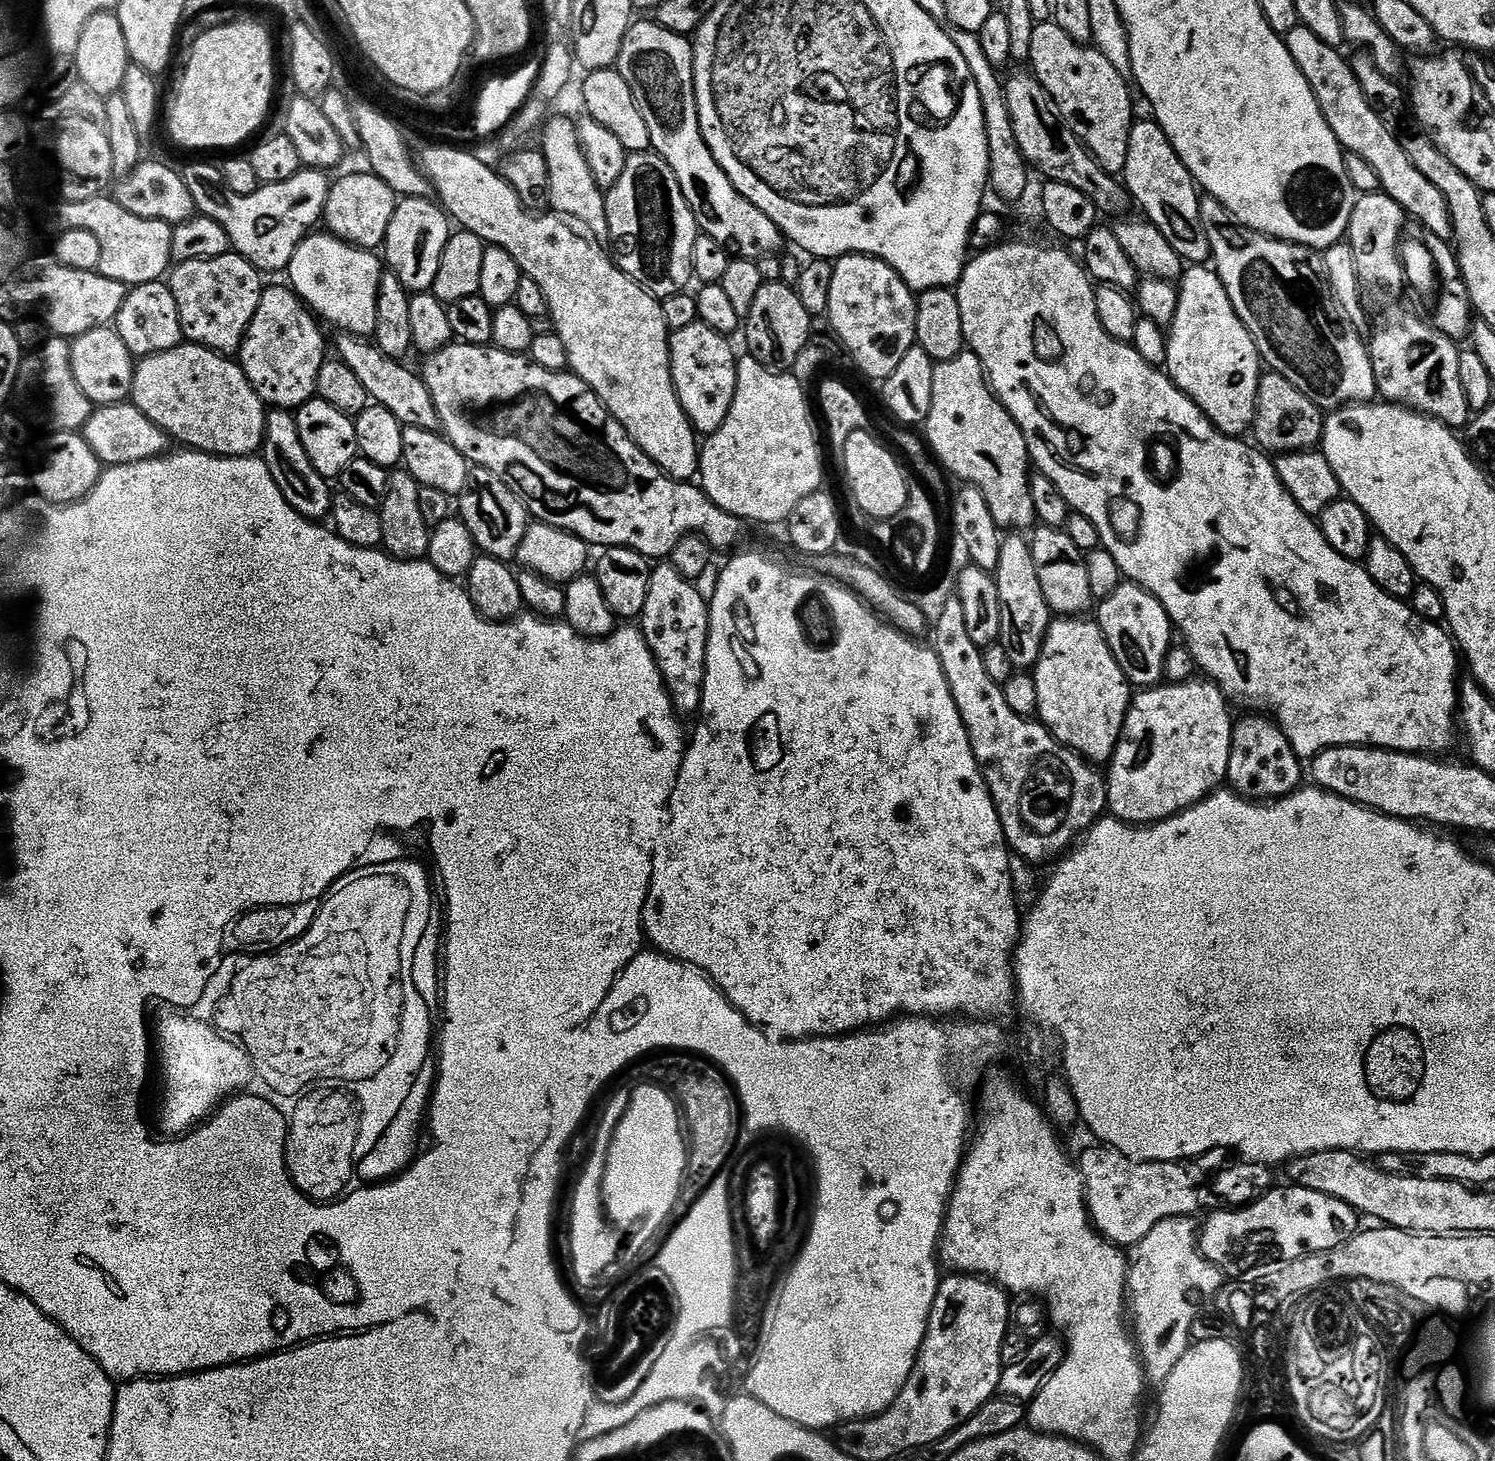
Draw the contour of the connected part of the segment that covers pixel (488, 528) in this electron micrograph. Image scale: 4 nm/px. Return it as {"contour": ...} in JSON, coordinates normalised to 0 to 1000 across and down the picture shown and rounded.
{"contour":[[[316,320],[314,322],[312,333],[306,340],[306,353],[314,363],[319,376],[323,380],[332,381],[338,385],[342,384],[344,381],[346,374],[349,371],[355,358],[355,351],[349,343],[332,326],[328,324],[324,320],[320,320]]]}

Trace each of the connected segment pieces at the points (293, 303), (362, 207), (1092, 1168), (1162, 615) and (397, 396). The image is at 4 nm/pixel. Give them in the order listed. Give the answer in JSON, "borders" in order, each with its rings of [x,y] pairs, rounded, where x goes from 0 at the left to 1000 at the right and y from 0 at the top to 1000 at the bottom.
{"borders":[[[[195,196],[175,199],[173,212],[161,235],[159,248],[177,277],[197,281],[212,270],[213,256],[218,246],[213,223],[212,217]]],[[[248,117],[235,118],[228,123],[221,124],[219,135],[215,147],[215,153],[221,161],[239,170],[252,171],[258,163],[258,157],[261,155],[261,149],[264,146],[266,134],[261,127],[251,120]]],[[[740,784],[728,786],[721,793],[722,805],[725,807],[725,821],[728,822],[728,831],[730,834],[733,843],[743,849],[747,853],[759,853],[762,849],[767,847],[775,836],[783,832],[797,832],[802,827],[807,828],[816,828],[819,826],[819,819],[813,819],[811,813],[808,813],[808,789],[804,790],[805,797],[799,794],[790,794],[789,795],[767,795],[766,794],[757,794],[754,788],[748,789]]],[[[750,398],[735,413],[732,417],[734,419],[732,419],[732,424],[755,469],[765,472],[777,467],[779,465],[779,450],[785,441],[785,428],[777,412],[775,412],[775,409],[772,409],[772,407],[769,407],[763,400]]],[[[232,229],[225,229],[224,243],[237,256],[239,256],[239,261],[245,264],[247,272],[251,276],[256,277],[264,286],[266,286],[268,290],[274,293],[284,293],[288,296],[294,293],[294,287],[292,285],[292,279],[286,265],[284,264],[283,257],[275,255],[272,252],[272,248],[262,246],[256,240],[253,240],[251,235],[240,230],[233,230]]]]}

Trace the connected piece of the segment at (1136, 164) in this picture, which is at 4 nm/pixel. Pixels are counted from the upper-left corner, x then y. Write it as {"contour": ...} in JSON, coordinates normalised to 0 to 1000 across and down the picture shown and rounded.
{"contour":[[[773,81],[760,82],[756,89],[756,97],[753,103],[753,114],[751,125],[757,136],[763,139],[762,144],[770,151],[772,155],[785,168],[789,177],[797,182],[803,182],[810,176],[809,166],[807,157],[804,157],[803,149],[803,132],[796,116],[788,108],[783,100],[777,86]]]}

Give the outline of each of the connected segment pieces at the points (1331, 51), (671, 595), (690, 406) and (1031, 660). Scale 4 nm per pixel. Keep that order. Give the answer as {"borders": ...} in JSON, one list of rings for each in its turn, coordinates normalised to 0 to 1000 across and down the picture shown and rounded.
{"borders":[[[[872,18],[863,21],[860,29],[863,34],[863,40],[866,40],[874,56],[876,56],[882,67],[882,73],[890,89],[892,89],[896,101],[900,104],[908,105],[908,108],[914,108],[914,111],[919,114],[919,119],[922,119],[926,133],[935,138],[935,141],[938,141],[944,150],[944,148],[947,150],[946,153],[949,155],[962,160],[962,163],[969,164],[971,160],[971,153],[967,137],[965,136],[965,130],[960,129],[946,114],[946,111],[940,108],[940,103],[938,103],[934,91],[931,91],[926,86],[926,80],[916,73],[902,42],[900,39],[896,39],[897,34],[887,31],[887,29],[882,26],[882,23],[878,23],[876,20]]],[[[441,385],[435,389],[433,398],[433,406],[432,407],[432,415],[427,422],[427,429],[431,433],[436,450],[439,451],[439,455],[444,469],[447,471],[447,476],[449,478],[449,484],[453,488],[468,487],[468,478],[471,472],[471,454],[472,453],[472,442],[474,441],[474,414],[474,411],[466,403],[464,398],[459,397],[448,385]]],[[[470,220],[466,222],[458,222],[455,225],[450,227],[447,231],[447,239],[449,246],[449,263],[455,273],[456,281],[460,284],[460,287],[468,297],[480,296],[486,289],[486,283],[491,275],[492,269],[492,248],[493,242],[490,242],[487,236],[488,231],[483,227],[478,227],[475,223]]],[[[672,366],[669,370],[669,379],[665,394],[668,401],[668,412],[670,418],[670,428],[668,440],[673,445],[678,458],[688,459],[693,455],[698,441],[698,435],[705,422],[697,409],[697,400],[694,399],[694,390],[692,390],[690,373],[684,366]]]]}

